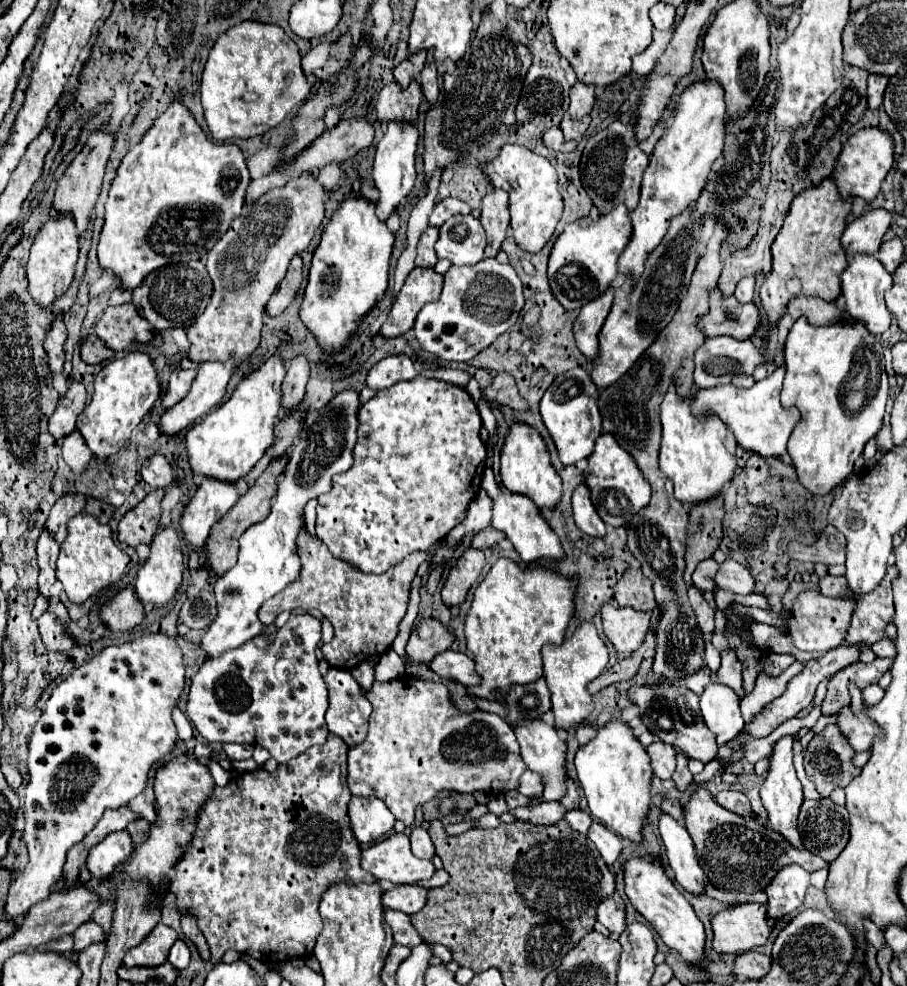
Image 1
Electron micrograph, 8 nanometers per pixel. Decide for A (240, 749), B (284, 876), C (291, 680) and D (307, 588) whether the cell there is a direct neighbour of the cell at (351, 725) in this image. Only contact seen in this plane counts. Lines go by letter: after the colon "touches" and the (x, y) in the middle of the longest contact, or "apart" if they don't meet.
A: apart
B: touches (340, 738)
C: touches (328, 703)
D: touches (340, 668)

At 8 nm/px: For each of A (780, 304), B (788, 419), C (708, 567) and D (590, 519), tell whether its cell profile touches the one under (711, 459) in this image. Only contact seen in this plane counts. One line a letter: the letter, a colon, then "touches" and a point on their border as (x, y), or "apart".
A: apart
B: touches (707, 418)
C: apart
D: apart

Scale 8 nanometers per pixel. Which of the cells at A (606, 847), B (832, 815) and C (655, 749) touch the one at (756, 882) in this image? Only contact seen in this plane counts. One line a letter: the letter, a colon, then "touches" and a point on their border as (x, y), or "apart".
A: apart
B: touches (816, 854)
C: apart

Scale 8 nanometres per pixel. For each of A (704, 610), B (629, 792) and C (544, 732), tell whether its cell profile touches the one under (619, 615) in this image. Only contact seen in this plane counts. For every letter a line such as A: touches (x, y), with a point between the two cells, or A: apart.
A: apart
B: apart
C: apart

